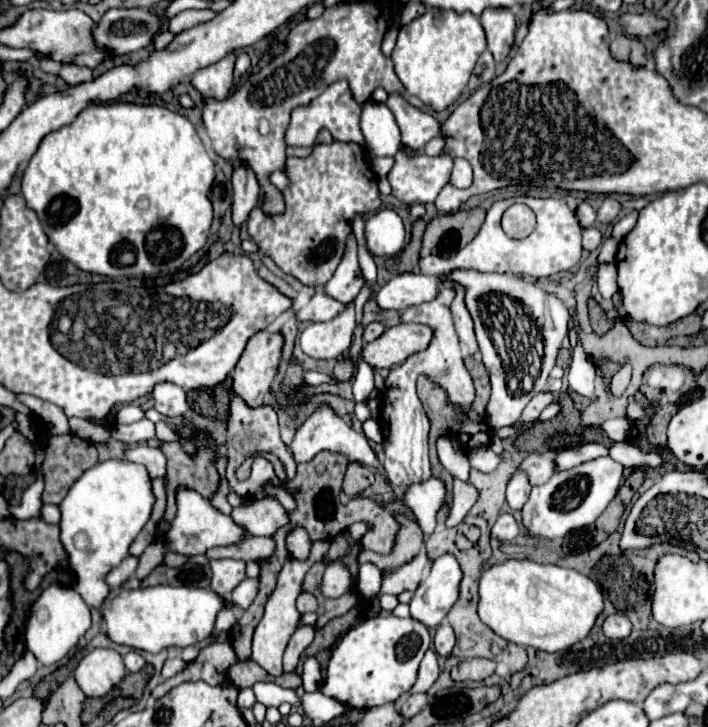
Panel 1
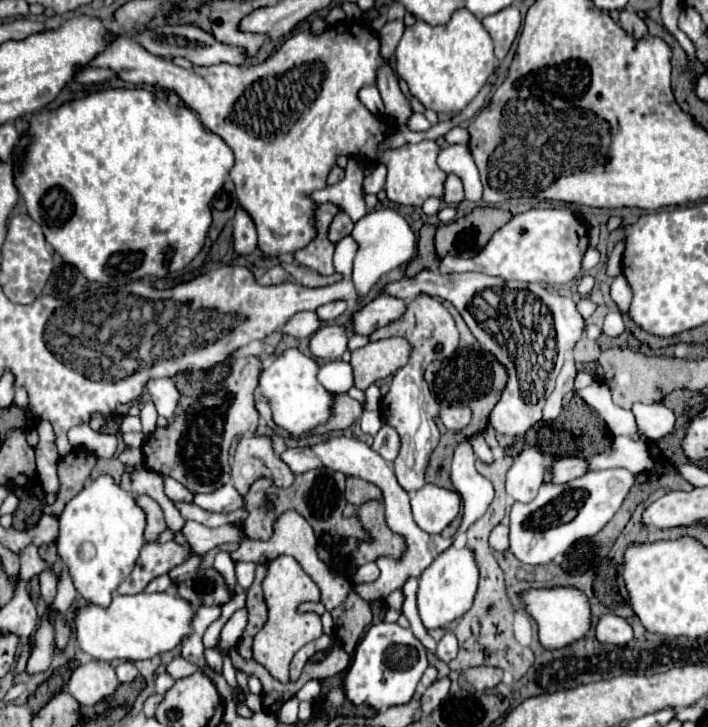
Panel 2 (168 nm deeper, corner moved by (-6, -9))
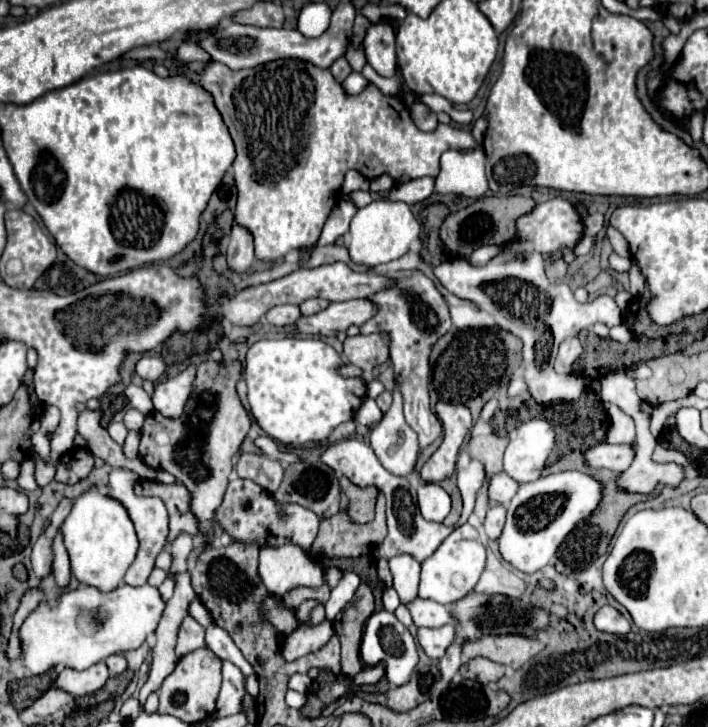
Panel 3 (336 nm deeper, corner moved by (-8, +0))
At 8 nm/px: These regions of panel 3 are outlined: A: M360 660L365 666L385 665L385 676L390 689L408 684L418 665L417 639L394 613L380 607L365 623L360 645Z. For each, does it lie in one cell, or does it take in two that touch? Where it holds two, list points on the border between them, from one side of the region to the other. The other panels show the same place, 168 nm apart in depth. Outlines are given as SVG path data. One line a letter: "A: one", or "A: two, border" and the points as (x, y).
A: one

